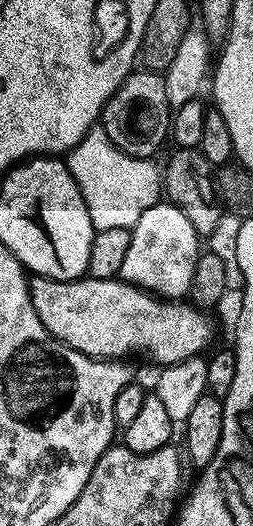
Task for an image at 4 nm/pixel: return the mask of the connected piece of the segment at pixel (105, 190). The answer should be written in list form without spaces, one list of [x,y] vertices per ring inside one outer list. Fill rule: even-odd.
[[[94,125],[79,141],[79,145],[68,152],[67,162],[94,224],[107,229],[133,228],[141,214],[162,198],[163,175],[159,167],[153,164],[154,160],[140,159],[120,151],[100,125]]]

